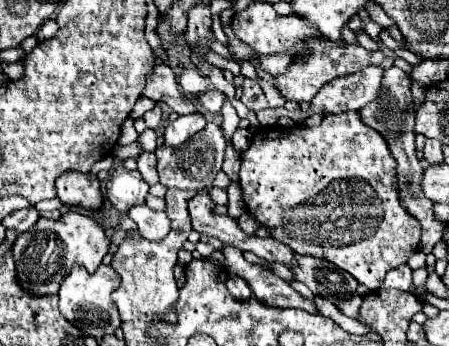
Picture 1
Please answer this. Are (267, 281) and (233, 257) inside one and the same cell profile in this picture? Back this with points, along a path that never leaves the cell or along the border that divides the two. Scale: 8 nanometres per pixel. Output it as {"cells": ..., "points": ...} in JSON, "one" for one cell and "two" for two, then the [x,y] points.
{"cells":"one","points":[[250,273]]}

